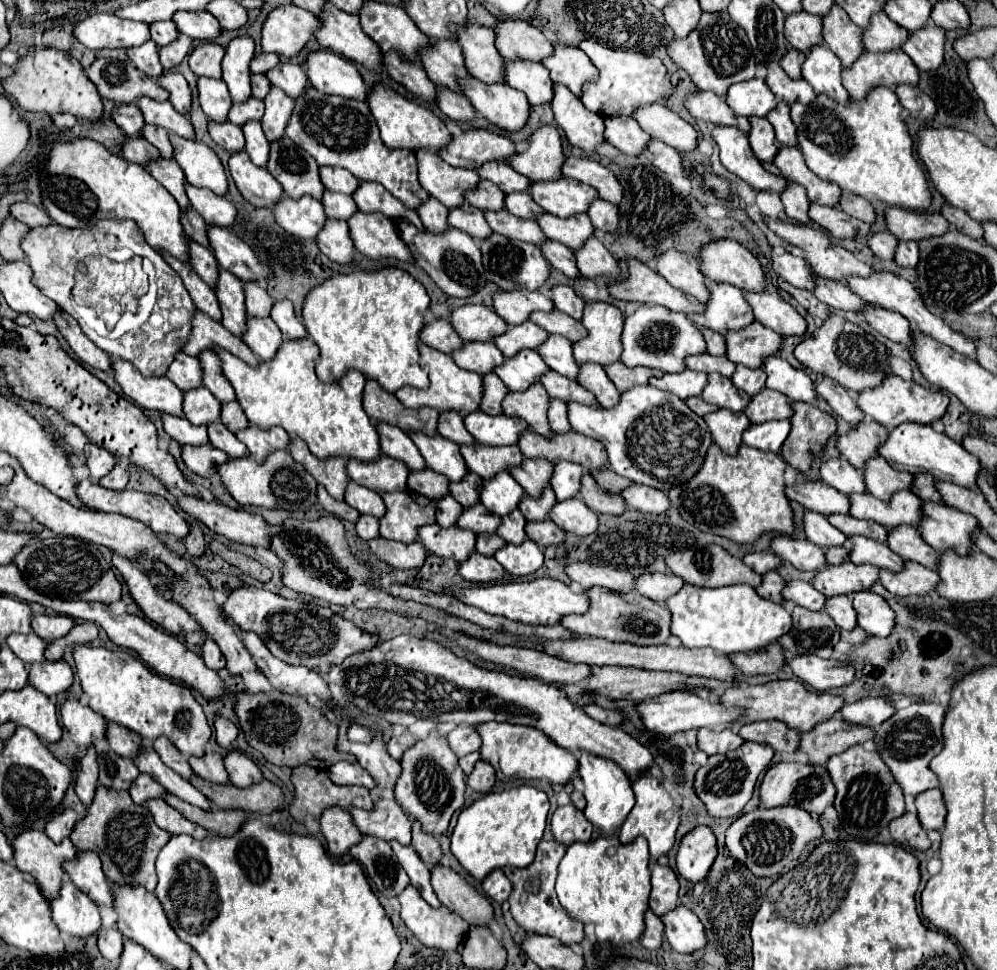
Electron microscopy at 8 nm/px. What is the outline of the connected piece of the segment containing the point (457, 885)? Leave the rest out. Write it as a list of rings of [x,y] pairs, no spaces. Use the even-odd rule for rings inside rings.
[[[443,863],[433,865],[431,885],[439,901],[451,911],[457,911],[469,925],[487,925],[493,919],[493,907],[489,899],[451,867],[445,867]]]

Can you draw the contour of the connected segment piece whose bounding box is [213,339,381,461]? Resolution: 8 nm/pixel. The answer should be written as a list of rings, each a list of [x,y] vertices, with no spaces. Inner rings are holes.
[[[307,339],[283,341],[281,351],[277,349],[277,355],[271,361],[259,361],[257,367],[247,365],[223,347],[213,347],[213,353],[221,359],[223,375],[233,385],[237,401],[249,423],[263,429],[273,425],[283,427],[289,435],[301,437],[319,459],[355,457],[361,461],[375,461],[381,455],[375,425],[361,403],[365,375],[351,371],[345,373],[339,383],[319,381],[315,369],[309,367]]]

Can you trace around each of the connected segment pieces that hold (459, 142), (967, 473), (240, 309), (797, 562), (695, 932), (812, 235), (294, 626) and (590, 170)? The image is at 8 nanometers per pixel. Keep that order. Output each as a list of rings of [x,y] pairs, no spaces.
[[[463,129],[461,135],[451,137],[449,147],[441,147],[439,155],[453,167],[477,169],[487,161],[507,161],[515,153],[515,145],[499,133],[487,129]]]
[[[921,423],[897,425],[895,429],[891,429],[887,441],[877,447],[877,453],[885,457],[887,463],[897,471],[909,471],[913,475],[931,473],[937,481],[949,481],[961,487],[977,487],[975,479],[979,473],[979,459],[967,453],[961,447],[961,443],[949,439],[945,433],[933,431],[931,425],[921,425]]]
[[[219,269],[217,285],[215,285],[215,295],[221,305],[221,323],[233,333],[241,335],[245,331],[245,295],[243,295],[243,283],[229,271]]]
[[[777,535],[771,541],[771,551],[801,571],[817,571],[825,565],[825,551],[805,539]]]
[[[675,907],[661,917],[669,945],[679,953],[693,953],[705,947],[707,937],[699,917],[689,907]]]
[[[765,217],[765,225],[777,233],[781,239],[785,239],[787,243],[791,243],[793,247],[801,249],[805,261],[809,263],[809,267],[813,267],[813,273],[819,275],[819,277],[825,277],[825,279],[835,279],[835,281],[841,281],[845,283],[845,277],[847,275],[861,275],[861,277],[867,277],[871,275],[871,267],[863,261],[859,261],[851,251],[835,245],[827,231],[825,229],[813,229],[811,225],[801,225],[801,223],[785,223],[781,219],[771,219],[771,217]]]
[[[251,585],[233,589],[223,603],[223,613],[239,629],[259,635],[277,659],[291,665],[305,665],[319,675],[329,673],[329,667],[343,663],[349,655],[367,651],[369,647],[375,647],[379,643],[379,635],[359,629],[355,623],[343,619],[321,603],[285,599],[273,591]]]
[[[565,157],[565,163],[561,165],[561,173],[565,177],[573,177],[581,183],[587,183],[587,185],[595,187],[599,197],[613,203],[613,205],[617,205],[623,197],[617,177],[607,167],[603,167],[601,163],[597,163],[593,159]]]

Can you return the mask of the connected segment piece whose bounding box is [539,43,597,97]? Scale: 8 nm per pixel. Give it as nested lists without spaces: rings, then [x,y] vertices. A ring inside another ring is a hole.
[[[555,43],[553,55],[549,55],[549,59],[541,59],[539,63],[549,69],[555,83],[565,85],[577,97],[581,95],[581,85],[585,81],[597,79],[597,69],[593,67],[593,63],[589,63],[589,57],[579,47]]]

